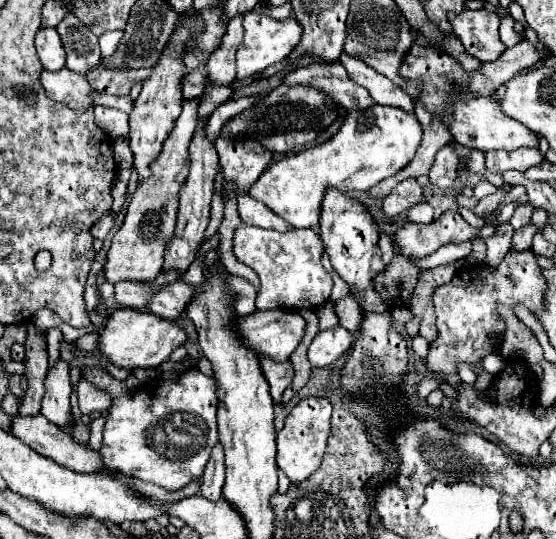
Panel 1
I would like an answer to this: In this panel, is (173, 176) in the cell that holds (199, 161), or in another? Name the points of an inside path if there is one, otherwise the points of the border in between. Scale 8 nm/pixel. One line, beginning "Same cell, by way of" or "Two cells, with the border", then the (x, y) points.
Two cells, with the border (175, 231), (179, 208), (179, 193), (184, 187), (184, 182), (189, 172), (189, 145), (191, 144), (193, 133), (196, 133), (197, 127), (202, 122)

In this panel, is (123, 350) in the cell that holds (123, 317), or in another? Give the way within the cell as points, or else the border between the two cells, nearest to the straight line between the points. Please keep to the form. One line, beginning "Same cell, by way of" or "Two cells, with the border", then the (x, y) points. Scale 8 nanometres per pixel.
Same cell, by way of (120, 334)

